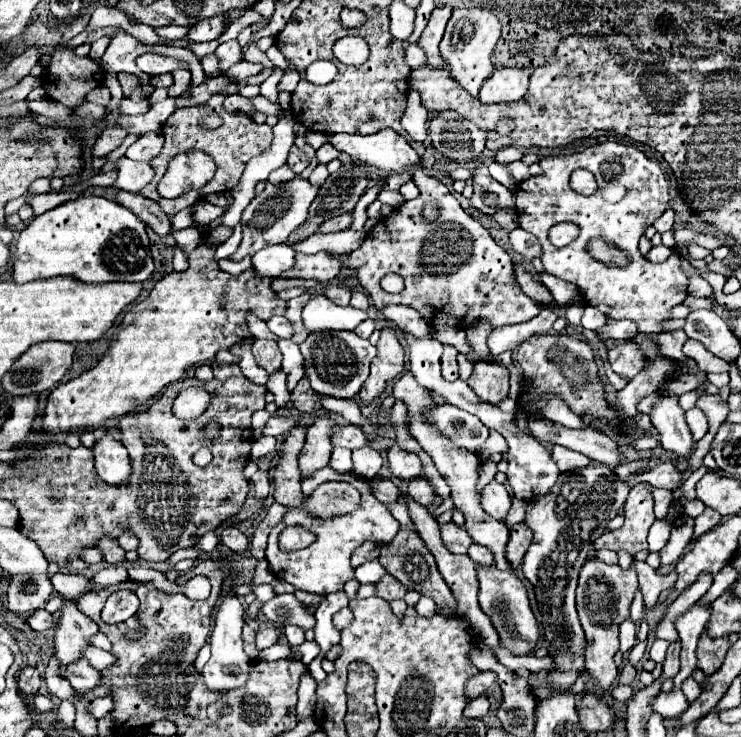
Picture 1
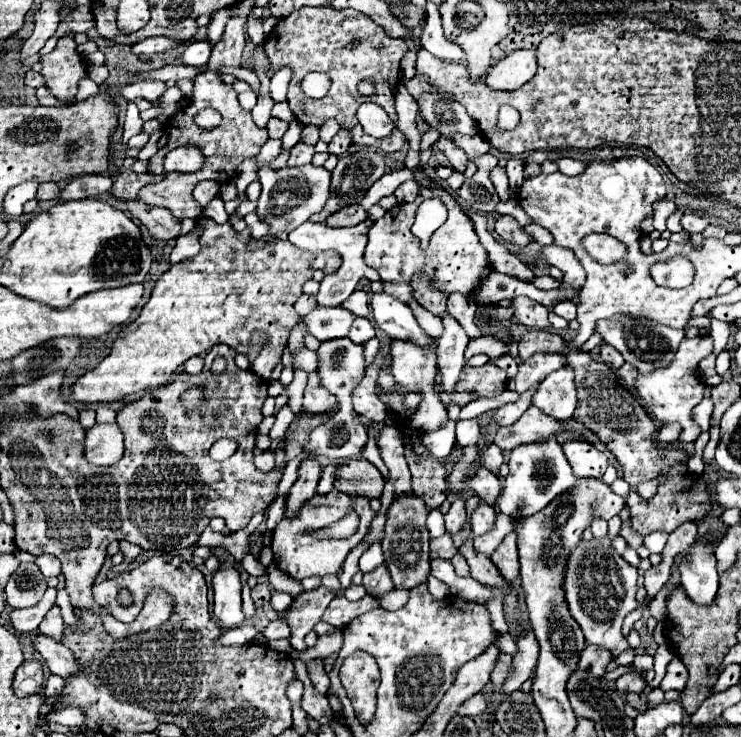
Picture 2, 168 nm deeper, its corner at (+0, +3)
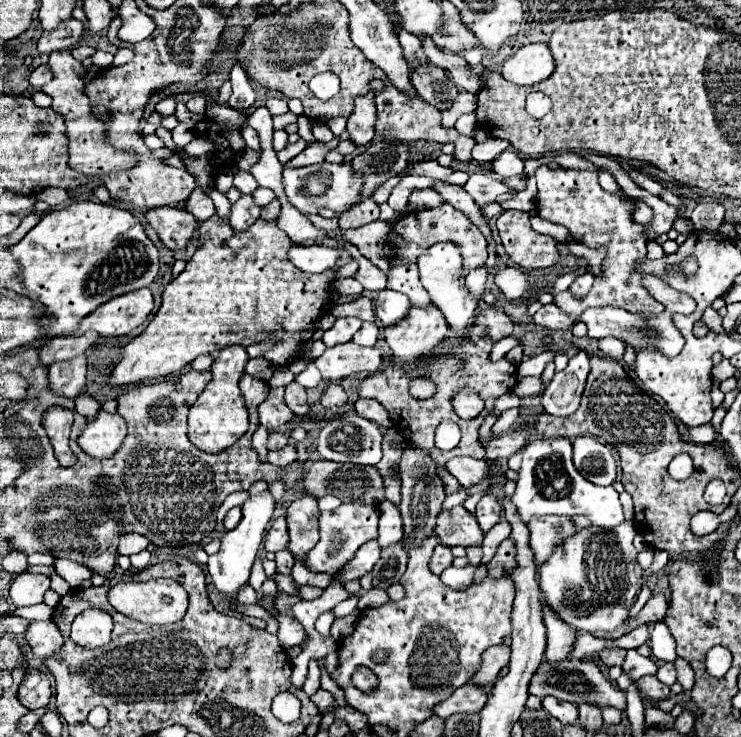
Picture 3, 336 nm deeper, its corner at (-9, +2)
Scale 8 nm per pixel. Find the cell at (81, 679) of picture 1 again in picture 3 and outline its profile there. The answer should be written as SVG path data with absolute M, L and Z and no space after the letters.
M52 620L30 622L24 636L32 652L40 658L48 658L48 654L54 654L62 646L62 640L64 640L58 626Z

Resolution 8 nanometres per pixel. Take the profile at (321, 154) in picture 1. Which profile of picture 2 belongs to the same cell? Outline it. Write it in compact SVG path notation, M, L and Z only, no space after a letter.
M339 131L339 133L331 139L327 151L333 153L333 155L343 155L343 153L349 149L349 145L351 145L351 137L349 137L349 133Z

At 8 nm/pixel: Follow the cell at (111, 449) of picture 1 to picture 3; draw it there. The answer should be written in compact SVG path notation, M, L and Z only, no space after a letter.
M100 410L78 436L78 446L92 458L110 458L126 438L126 422L120 414Z

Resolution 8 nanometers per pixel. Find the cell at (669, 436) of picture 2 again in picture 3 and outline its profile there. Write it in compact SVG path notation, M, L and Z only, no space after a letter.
M706 424L700 428L690 428L688 434L690 434L690 440L698 442L698 444L710 444L716 440L716 430L712 428L712 424Z

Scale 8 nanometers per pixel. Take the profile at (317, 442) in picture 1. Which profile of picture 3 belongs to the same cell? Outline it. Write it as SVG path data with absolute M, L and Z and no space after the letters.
M302 496L288 506L288 512L286 512L286 522L290 530L288 550L298 560L304 560L306 554L318 542L318 516L320 516L320 510L318 510L316 498Z

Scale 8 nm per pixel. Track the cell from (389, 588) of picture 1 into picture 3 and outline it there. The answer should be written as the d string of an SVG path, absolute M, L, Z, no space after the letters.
M396 542L382 548L382 556L372 568L374 586L386 590L388 586L396 584L406 570L406 562L408 562L408 550L404 548L404 542Z

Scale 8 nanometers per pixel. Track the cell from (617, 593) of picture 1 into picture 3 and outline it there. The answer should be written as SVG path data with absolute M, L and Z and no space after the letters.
M622 522L610 530L588 526L588 528L578 530L574 536L566 538L554 550L554 554L536 570L538 580L540 580L542 600L558 614L560 620L568 622L570 626L578 630L586 630L586 632L616 630L616 626L620 626L628 618L628 612L632 604L636 602L636 594L638 594L636 584L640 584L642 580L642 566L636 562L638 552L632 544L634 536L636 536L634 522Z

